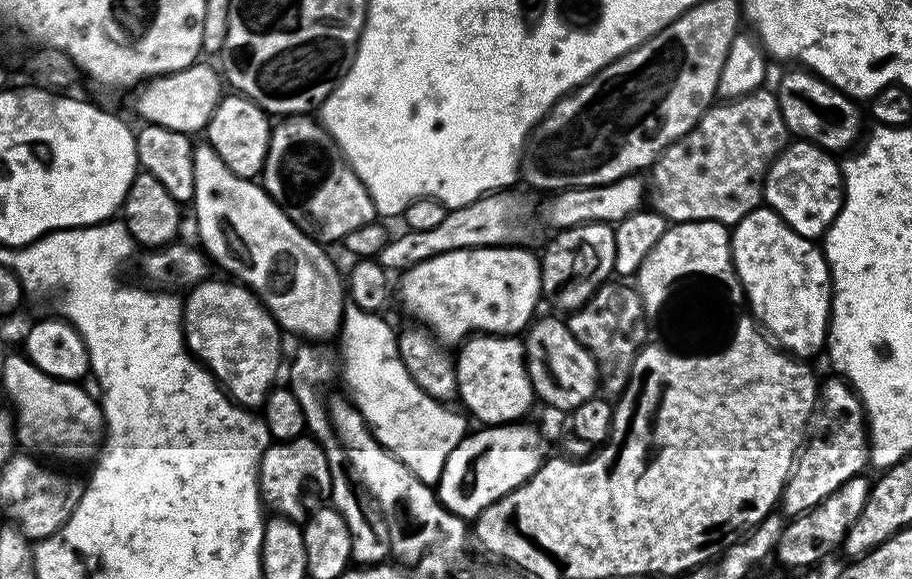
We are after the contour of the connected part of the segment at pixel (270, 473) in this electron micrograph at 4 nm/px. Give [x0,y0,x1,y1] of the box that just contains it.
[260,434,332,521]

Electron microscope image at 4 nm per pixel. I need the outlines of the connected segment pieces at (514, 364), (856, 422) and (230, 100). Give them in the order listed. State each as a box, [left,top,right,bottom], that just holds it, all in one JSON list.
[[454,334,534,426],[782,379,870,518],[206,94,270,178]]

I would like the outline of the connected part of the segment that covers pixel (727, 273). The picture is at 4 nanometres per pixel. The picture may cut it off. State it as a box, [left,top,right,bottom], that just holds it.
[634,220,737,310]

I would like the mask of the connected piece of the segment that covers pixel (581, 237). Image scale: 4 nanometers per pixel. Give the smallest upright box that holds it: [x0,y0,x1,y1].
[540,222,616,310]

